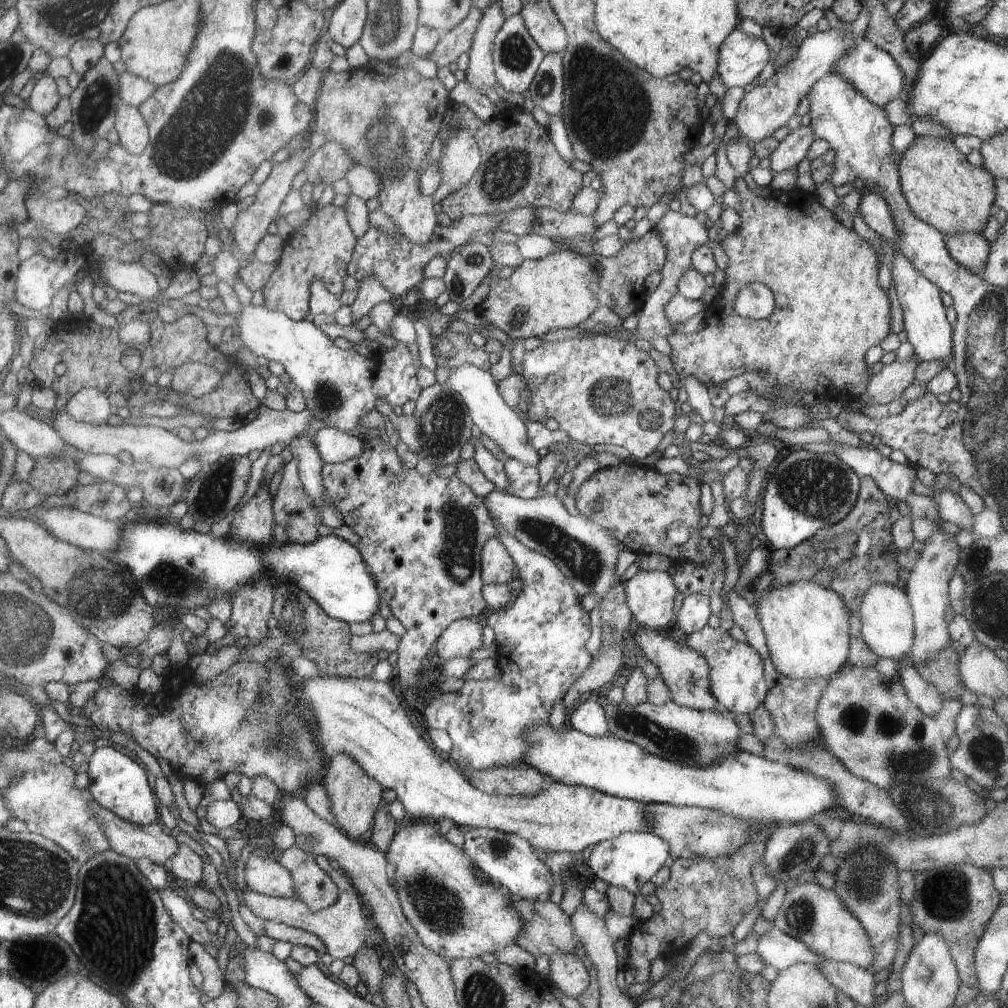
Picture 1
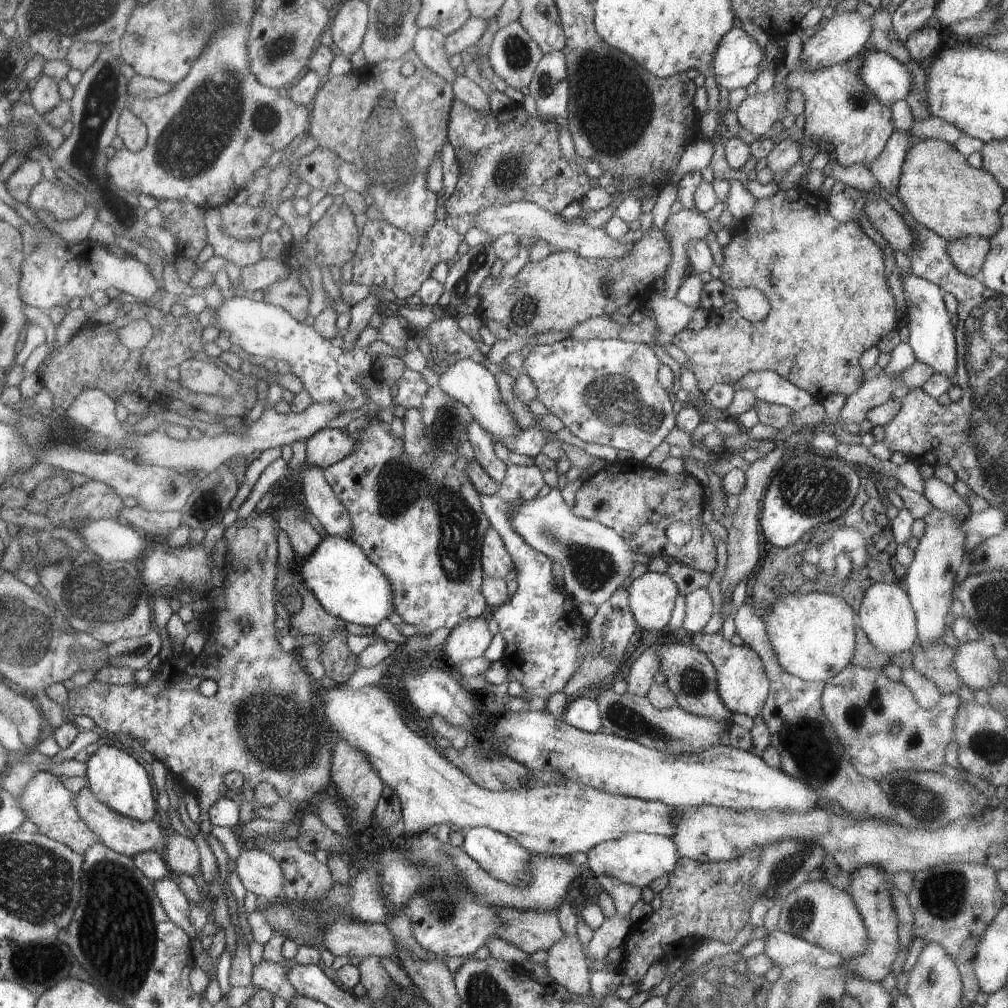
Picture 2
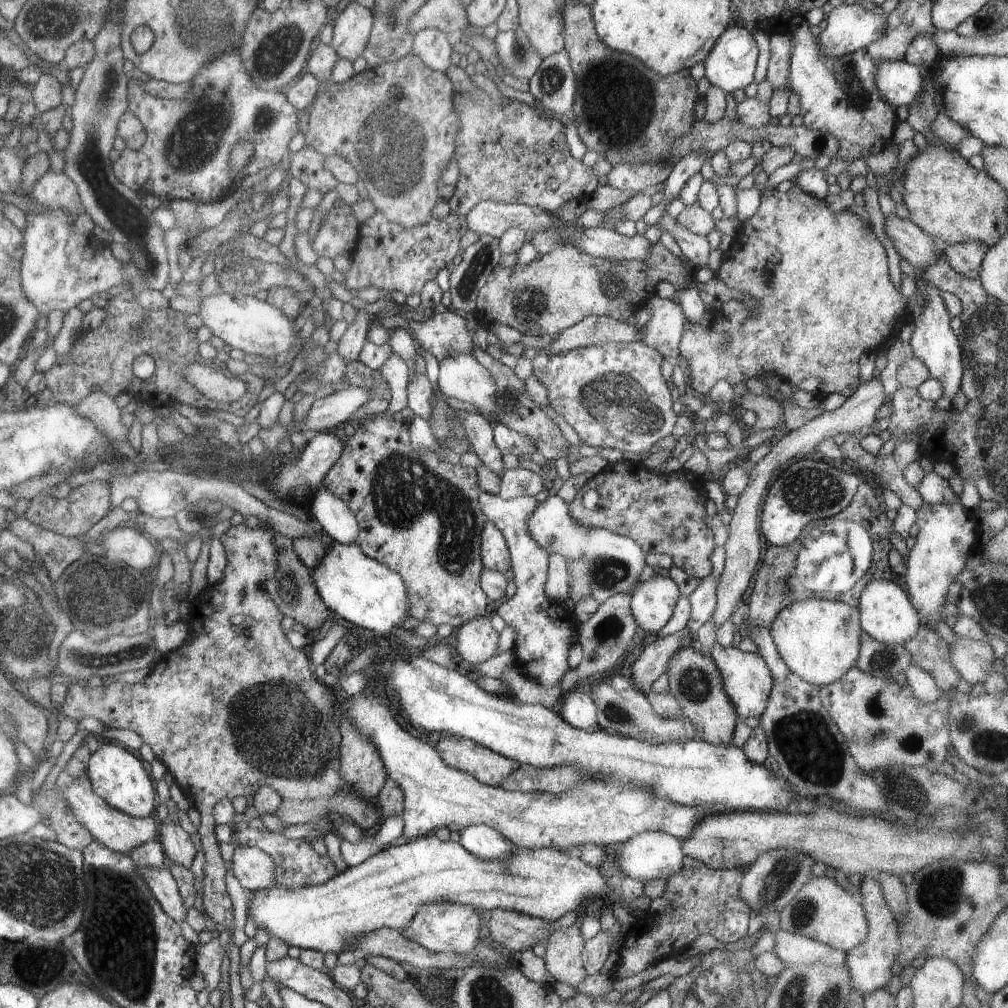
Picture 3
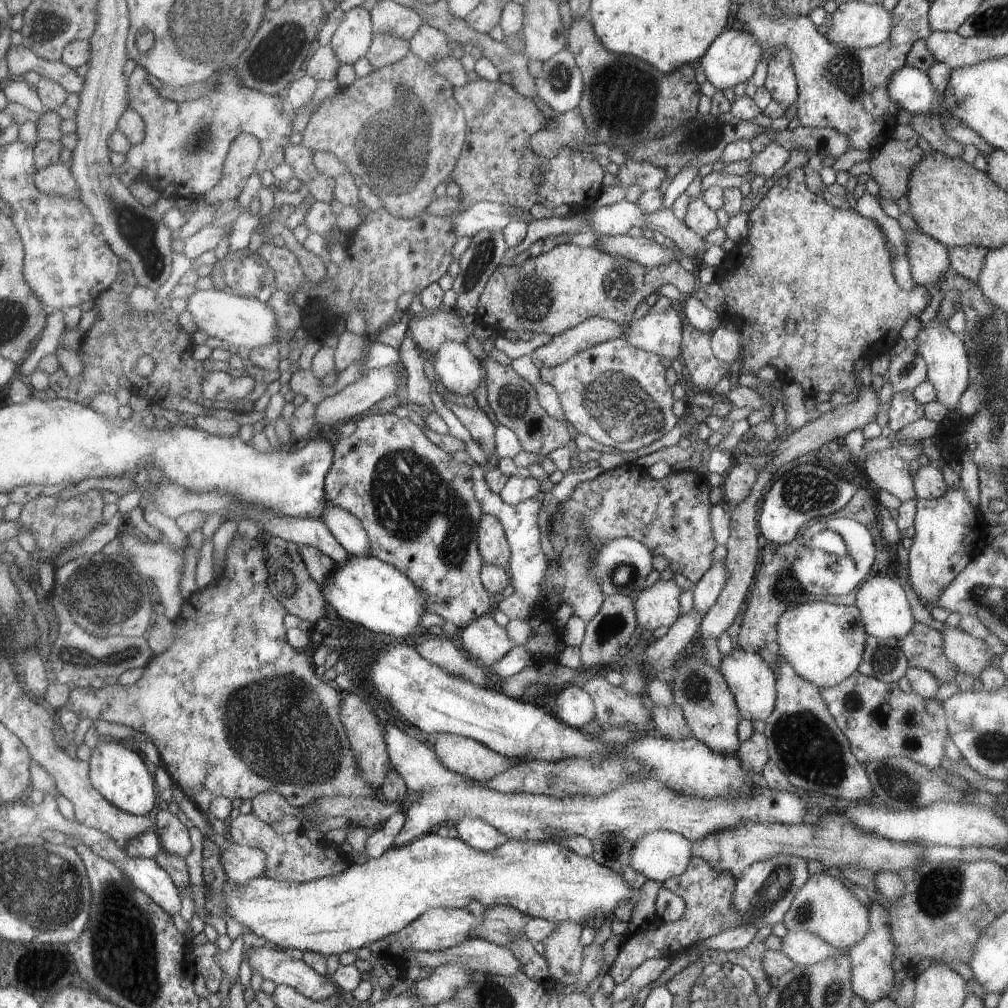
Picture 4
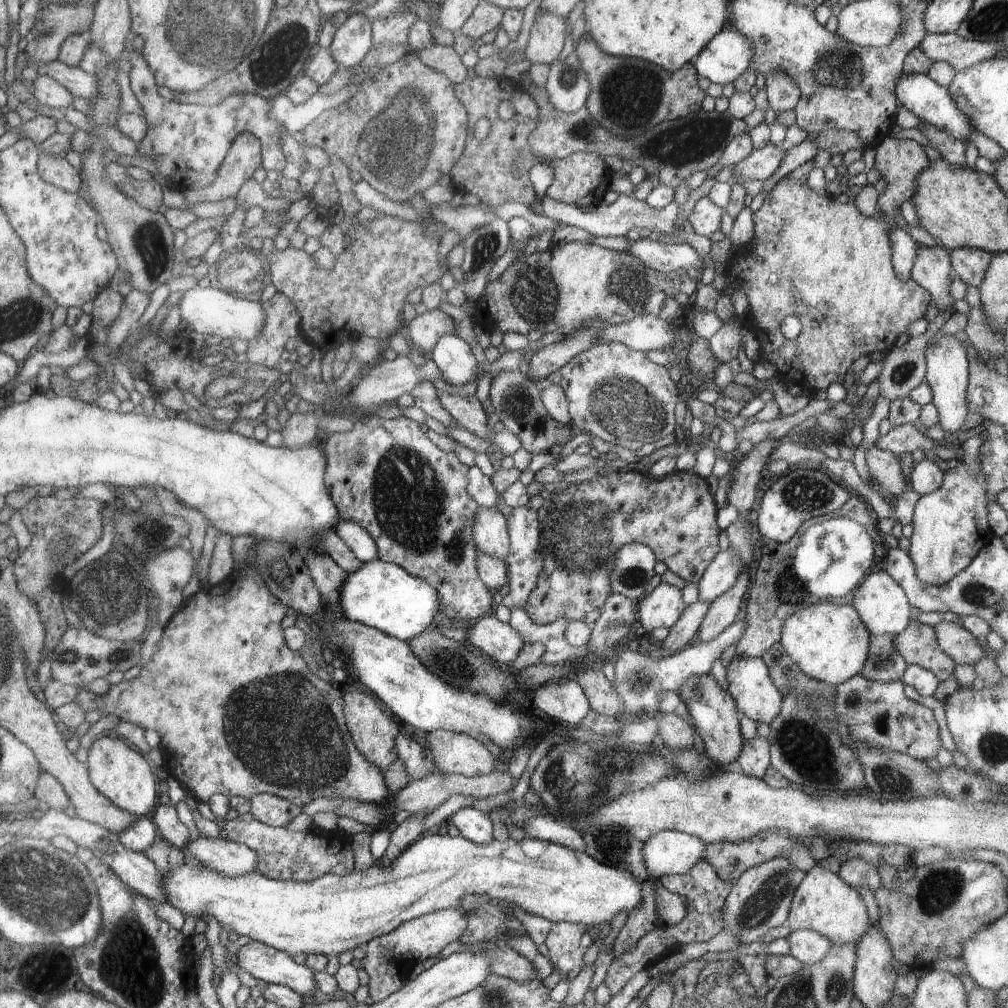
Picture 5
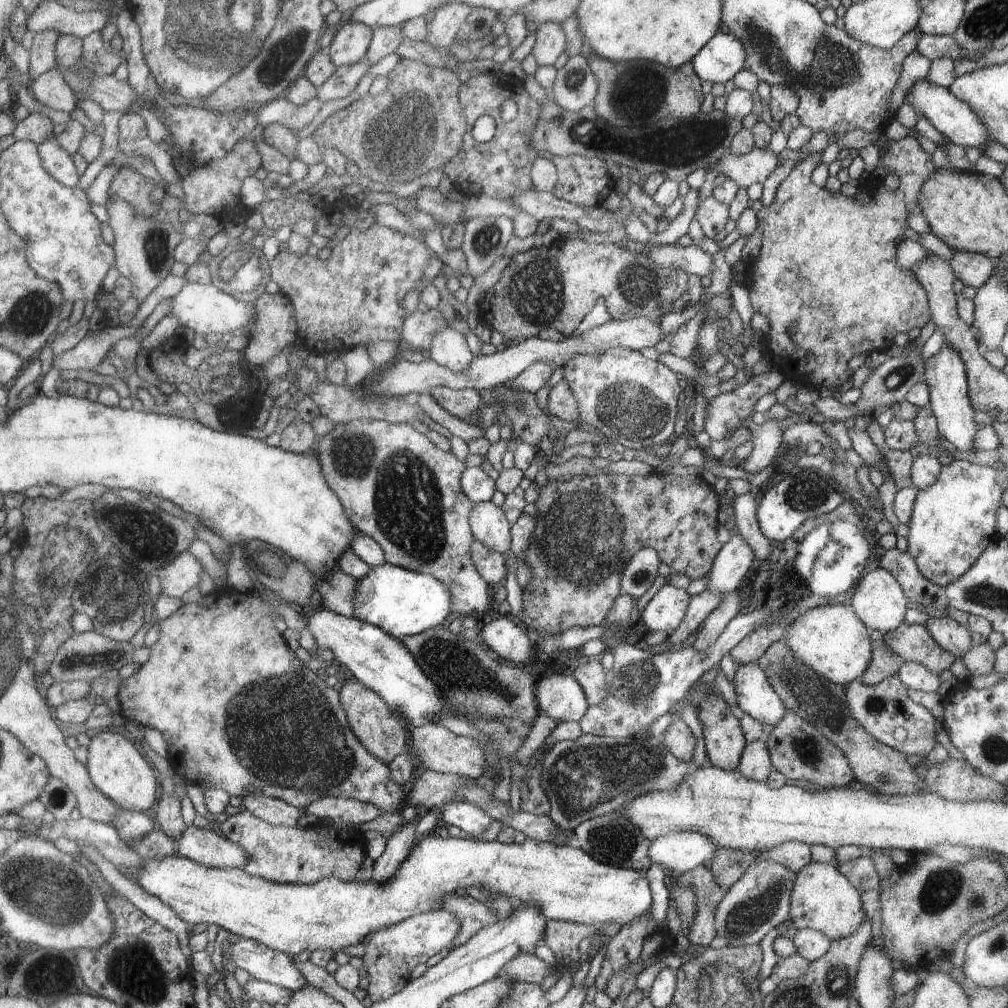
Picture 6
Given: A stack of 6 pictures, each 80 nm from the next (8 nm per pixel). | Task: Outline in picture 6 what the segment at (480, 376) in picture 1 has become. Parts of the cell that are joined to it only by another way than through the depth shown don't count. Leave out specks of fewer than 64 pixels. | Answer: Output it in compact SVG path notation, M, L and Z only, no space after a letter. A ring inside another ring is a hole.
M450 326L443 328L432 339L430 359L455 373L463 373L475 356L470 351L466 337Z

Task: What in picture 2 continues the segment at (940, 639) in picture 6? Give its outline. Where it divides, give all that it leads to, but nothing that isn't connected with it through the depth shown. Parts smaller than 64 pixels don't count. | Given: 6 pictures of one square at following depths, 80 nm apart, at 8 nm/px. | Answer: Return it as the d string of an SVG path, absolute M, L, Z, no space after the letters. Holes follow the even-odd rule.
M984 640L965 642L956 650L953 667L963 684L988 692L993 684L1002 683L999 678L1005 670L1004 661L996 657L992 644Z

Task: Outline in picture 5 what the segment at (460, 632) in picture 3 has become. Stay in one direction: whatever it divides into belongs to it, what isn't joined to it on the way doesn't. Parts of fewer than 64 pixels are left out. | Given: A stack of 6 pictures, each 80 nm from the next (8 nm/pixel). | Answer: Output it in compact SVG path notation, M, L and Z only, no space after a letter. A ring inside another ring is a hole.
M492 615L472 622L465 640L471 642L481 653L505 664L516 659L525 643L522 635L510 624L502 624Z

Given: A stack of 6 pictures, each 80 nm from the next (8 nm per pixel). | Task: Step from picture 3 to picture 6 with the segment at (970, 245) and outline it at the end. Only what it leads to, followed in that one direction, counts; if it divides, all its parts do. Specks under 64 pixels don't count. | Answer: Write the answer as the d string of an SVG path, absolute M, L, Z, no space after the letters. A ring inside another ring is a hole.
M956 251L949 260L955 278L965 286L980 288L992 276L999 264L999 259L970 251Z

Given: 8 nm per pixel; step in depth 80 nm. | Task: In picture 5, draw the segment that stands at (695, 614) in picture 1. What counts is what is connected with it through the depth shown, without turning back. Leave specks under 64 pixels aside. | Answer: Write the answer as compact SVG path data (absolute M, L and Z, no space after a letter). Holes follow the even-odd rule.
M729 548L720 552L711 562L710 568L703 574L702 580L698 581L698 601L711 603L715 598L732 588L738 575L744 570L743 562Z

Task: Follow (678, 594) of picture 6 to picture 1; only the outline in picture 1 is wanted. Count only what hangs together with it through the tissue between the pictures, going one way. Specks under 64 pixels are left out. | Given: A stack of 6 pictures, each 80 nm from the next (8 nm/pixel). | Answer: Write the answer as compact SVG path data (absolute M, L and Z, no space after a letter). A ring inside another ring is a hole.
M643 571L623 582L627 594L627 605L633 614L635 626L660 630L673 622L674 597L678 593L674 579L666 571Z

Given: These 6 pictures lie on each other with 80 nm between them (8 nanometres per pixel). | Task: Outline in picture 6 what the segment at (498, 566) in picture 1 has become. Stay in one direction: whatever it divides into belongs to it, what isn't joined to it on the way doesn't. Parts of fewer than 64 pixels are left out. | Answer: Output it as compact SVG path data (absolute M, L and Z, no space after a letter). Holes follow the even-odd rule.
M492 501L475 503L470 514L470 523L476 541L506 556L510 548L510 524L504 513Z

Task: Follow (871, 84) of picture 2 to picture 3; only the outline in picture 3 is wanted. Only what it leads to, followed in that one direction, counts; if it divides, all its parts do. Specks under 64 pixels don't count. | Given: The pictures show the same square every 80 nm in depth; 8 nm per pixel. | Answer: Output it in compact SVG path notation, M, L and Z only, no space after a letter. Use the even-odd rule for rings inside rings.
M882 61L876 69L874 82L880 96L896 108L914 104L923 93L921 68L902 61Z

